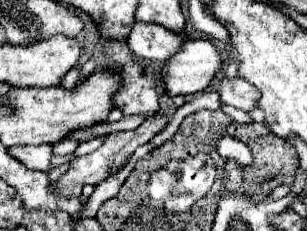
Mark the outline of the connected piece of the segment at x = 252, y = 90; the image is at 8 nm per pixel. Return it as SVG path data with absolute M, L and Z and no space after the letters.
M239 78L235 82L227 82L227 80L221 80L219 82L219 96L221 96L221 102L223 104L229 104L229 106L235 106L235 108L241 108L243 112L251 112L257 108L257 102L259 102L259 90L249 84L245 78Z

